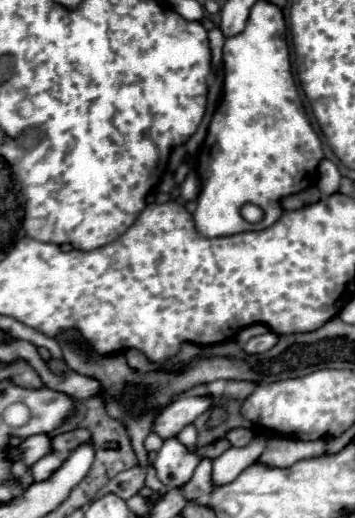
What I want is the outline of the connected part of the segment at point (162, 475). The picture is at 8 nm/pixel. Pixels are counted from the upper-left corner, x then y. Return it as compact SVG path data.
M222 437L202 449L196 449L196 453L188 453L186 447L178 439L166 439L162 449L158 451L158 457L154 461L154 469L158 479L166 487L182 487L194 473L198 461L202 457L218 457L226 449L230 449L230 443Z

